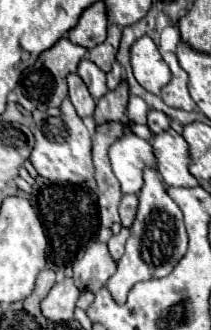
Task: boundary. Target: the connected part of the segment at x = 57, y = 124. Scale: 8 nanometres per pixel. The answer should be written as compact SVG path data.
M65 99L57 109L47 111L35 111L35 147L31 151L31 163L37 169L37 173L49 181L63 181L63 183L85 183L95 185L93 179L93 159L91 159L91 133L81 121L81 117L75 113L69 99Z

